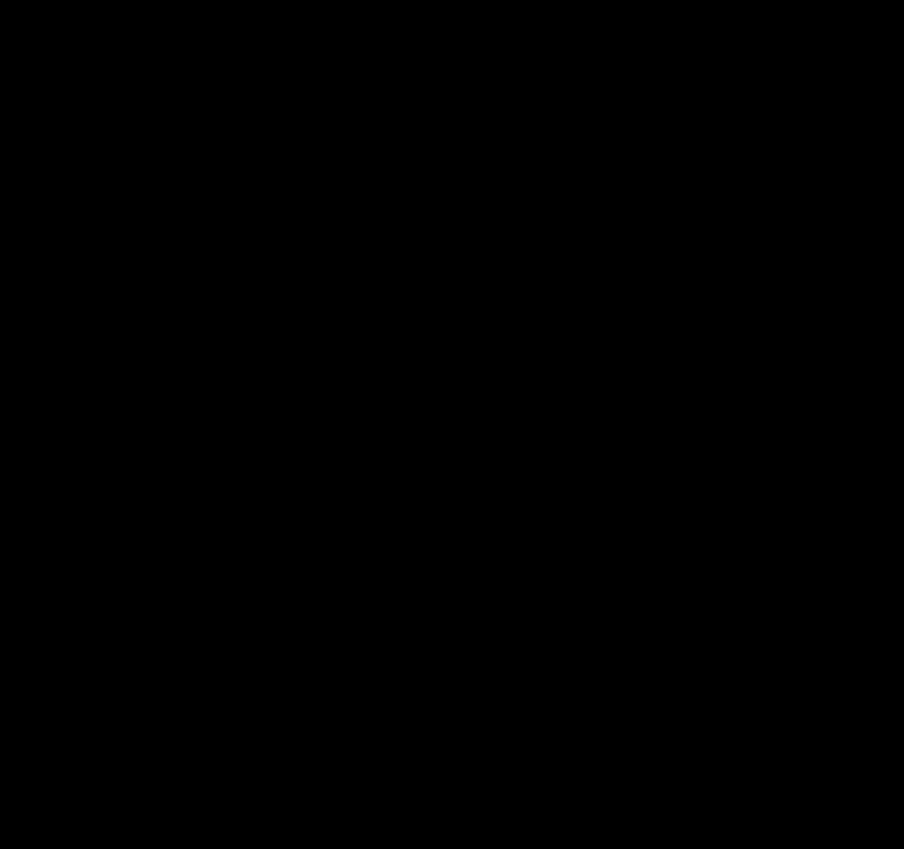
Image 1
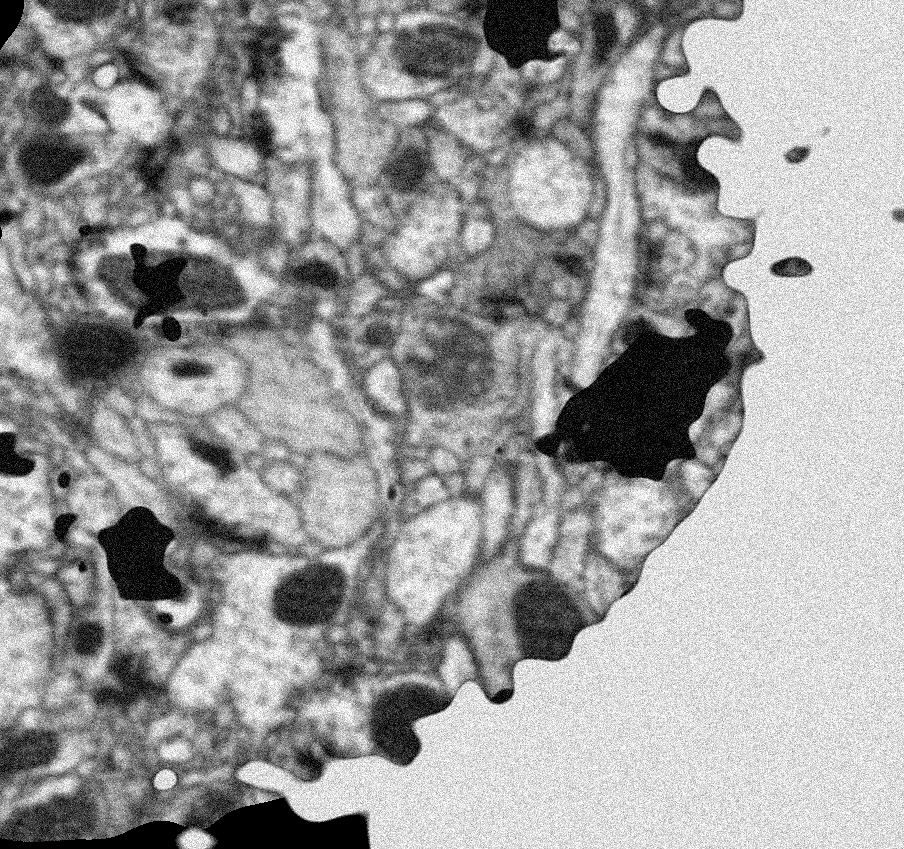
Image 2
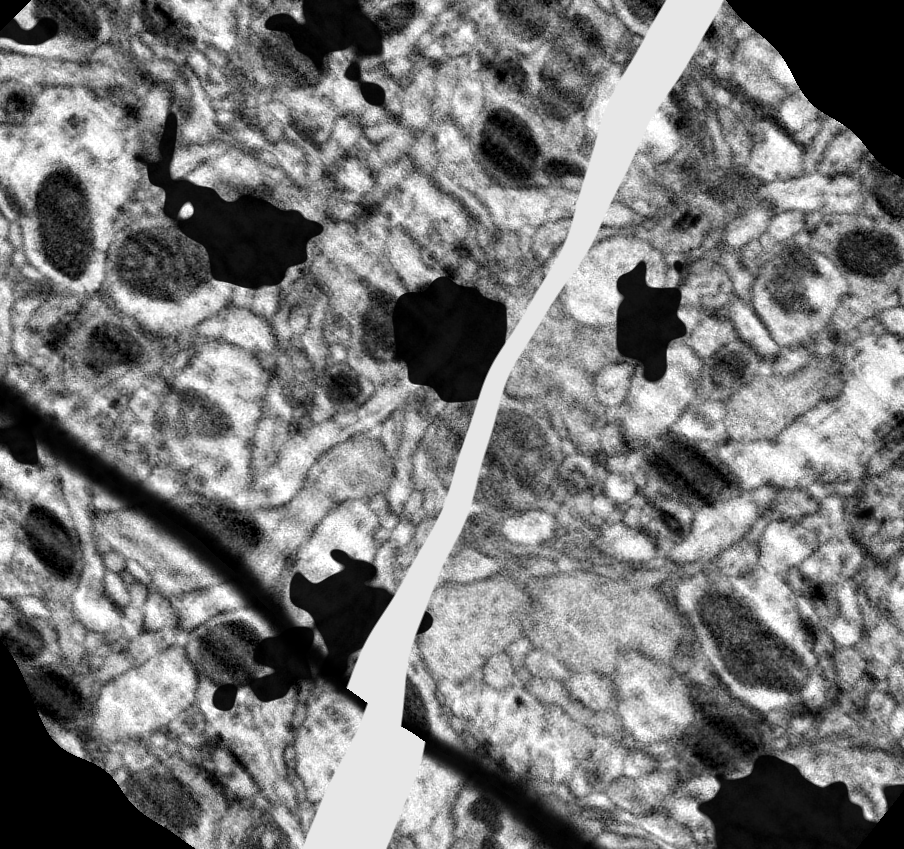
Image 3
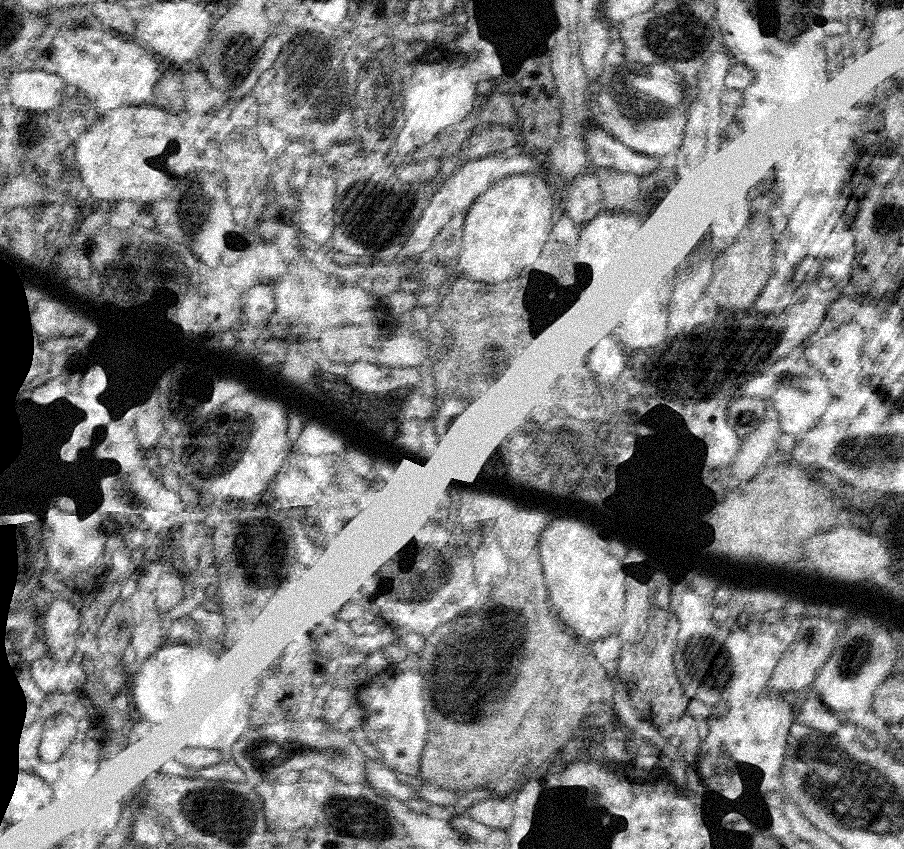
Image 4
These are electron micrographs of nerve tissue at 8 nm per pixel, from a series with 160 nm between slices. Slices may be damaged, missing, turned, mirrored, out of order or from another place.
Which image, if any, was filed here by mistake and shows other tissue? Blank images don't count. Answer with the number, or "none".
none

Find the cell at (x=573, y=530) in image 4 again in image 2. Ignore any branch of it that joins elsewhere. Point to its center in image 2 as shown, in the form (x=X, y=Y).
(x=436, y=550)

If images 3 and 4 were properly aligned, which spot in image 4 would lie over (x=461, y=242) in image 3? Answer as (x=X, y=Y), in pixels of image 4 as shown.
(x=384, y=306)

